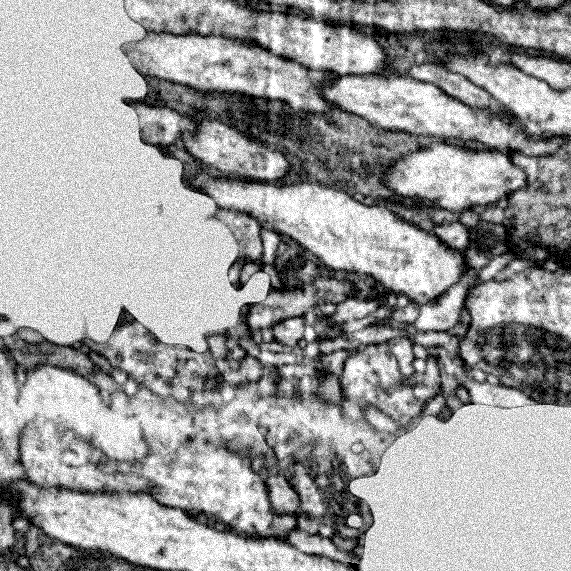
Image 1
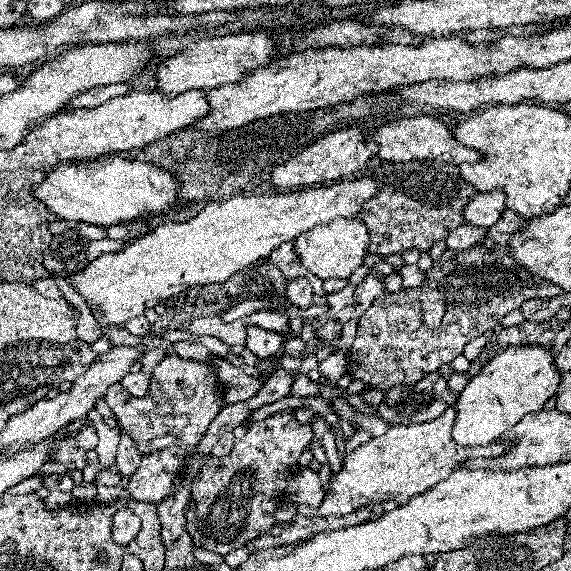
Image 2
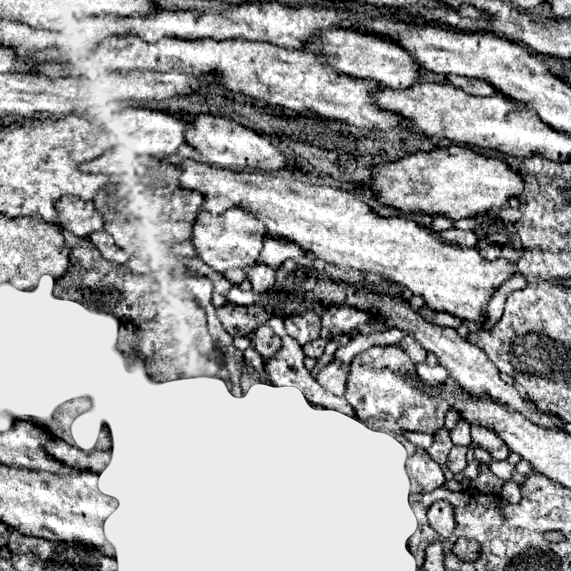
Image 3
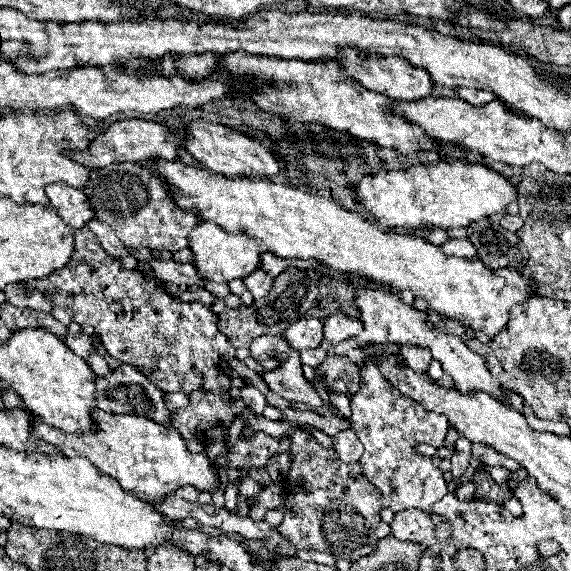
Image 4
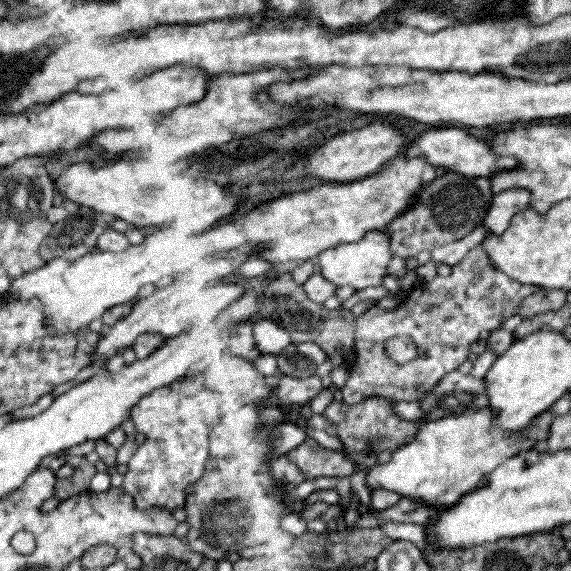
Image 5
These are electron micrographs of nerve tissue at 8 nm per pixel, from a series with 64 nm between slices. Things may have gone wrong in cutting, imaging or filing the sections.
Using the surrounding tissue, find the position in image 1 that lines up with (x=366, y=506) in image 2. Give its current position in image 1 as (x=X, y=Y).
(x=224, y=520)

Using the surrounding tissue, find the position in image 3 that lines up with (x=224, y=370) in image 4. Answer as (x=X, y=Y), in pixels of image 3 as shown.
(x=218, y=361)

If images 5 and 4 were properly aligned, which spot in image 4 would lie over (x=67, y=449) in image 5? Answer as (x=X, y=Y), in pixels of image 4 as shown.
(x=500, y=456)

